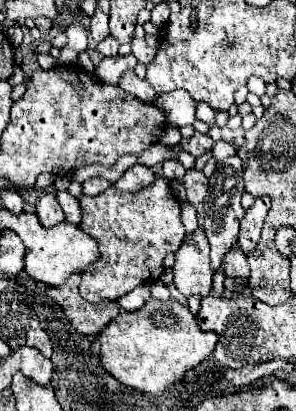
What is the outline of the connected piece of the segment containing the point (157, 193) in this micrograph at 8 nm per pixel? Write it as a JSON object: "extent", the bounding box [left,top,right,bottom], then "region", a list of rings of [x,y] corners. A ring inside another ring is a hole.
{"extent":[79,179,185,303],"region":[[[155,179],[137,193],[121,193],[111,185],[101,195],[83,195],[79,201],[83,211],[79,227],[97,241],[101,251],[97,265],[81,273],[83,281],[79,291],[85,301],[97,303],[101,299],[119,299],[133,287],[159,279],[165,255],[175,253],[177,247],[181,247],[181,239],[185,239],[181,205],[165,179]]]}

